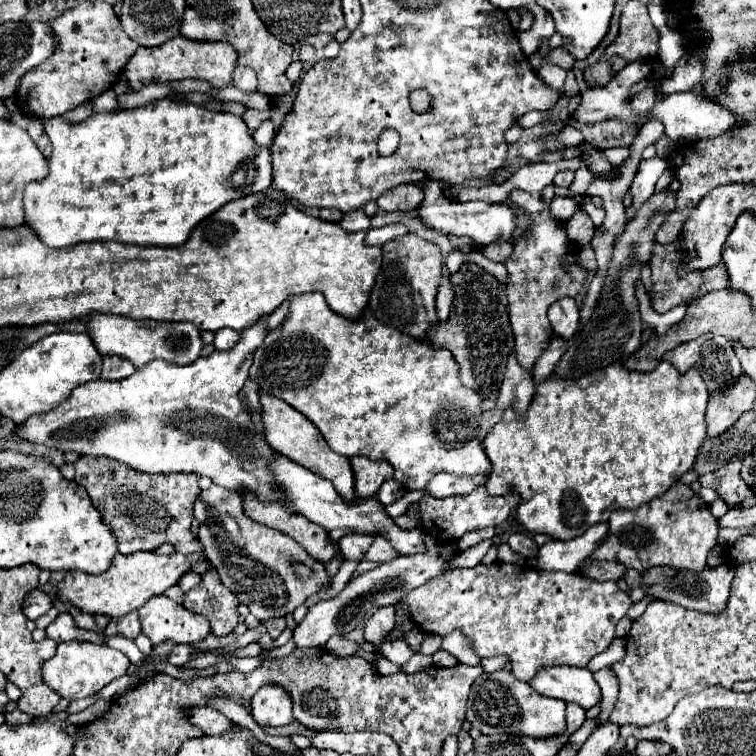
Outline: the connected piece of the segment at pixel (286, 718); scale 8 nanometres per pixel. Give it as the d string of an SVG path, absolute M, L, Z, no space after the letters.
M262 687L250 703L250 713L260 727L280 727L294 721L292 699L282 687Z

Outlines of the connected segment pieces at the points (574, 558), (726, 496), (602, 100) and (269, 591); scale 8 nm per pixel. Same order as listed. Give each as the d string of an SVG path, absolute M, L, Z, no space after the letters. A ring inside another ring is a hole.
M608 523L600 527L590 527L584 535L570 541L548 541L538 549L534 559L534 567L538 571L578 571L580 563L592 555L592 551L604 541L604 533L608 531Z
M740 461L728 463L728 465L720 467L718 471L702 475L700 483L702 483L702 487L710 485L716 491L716 495L728 503L728 507L736 507L746 497L754 495L754 489L750 489L744 483L744 479L740 477Z
M632 61L628 63L618 75L616 79L608 81L604 87L588 87L582 91L582 101L580 105L576 107L576 111L572 113L574 121L580 123L580 125L596 125L596 123L602 123L602 121L608 121L608 119L620 119L620 121L626 121L626 123L632 123L632 125L642 125L642 119L638 119L634 113L632 113L632 107L630 107L630 101L626 99L628 93L632 88L632 84L637 80L642 80L650 71L652 63L650 61Z
M212 485L200 493L194 507L194 517L200 521L198 539L206 549L208 561L216 567L222 583L236 591L240 603L248 605L250 613L266 621L272 617L286 617L294 613L314 593L332 585L324 563L312 559L294 539L288 535L256 525L242 509L242 499L236 491ZM294 563L310 567L310 577L300 577L294 571Z

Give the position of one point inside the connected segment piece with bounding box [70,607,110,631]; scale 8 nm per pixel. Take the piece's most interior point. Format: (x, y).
(89, 622)

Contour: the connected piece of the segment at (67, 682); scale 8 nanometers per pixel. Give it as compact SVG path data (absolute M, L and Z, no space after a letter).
M72 639L72 641L58 643L58 649L56 649L54 657L44 661L42 679L60 697L72 701L72 699L90 697L90 695L98 693L110 681L126 675L128 667L130 667L130 661L128 661L128 657L124 653L120 653L116 649L110 649L110 647L104 647L104 645L90 643L90 641Z

